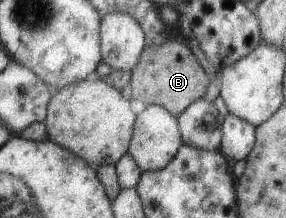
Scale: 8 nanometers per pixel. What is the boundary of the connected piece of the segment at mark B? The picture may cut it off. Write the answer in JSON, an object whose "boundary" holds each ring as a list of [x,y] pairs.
{"boundary":[[[167,38],[161,45],[145,46],[136,66],[130,72],[130,85],[127,95],[139,99],[145,106],[164,107],[177,117],[190,103],[204,97],[207,84],[212,78],[205,74],[189,46],[183,41]]]}

